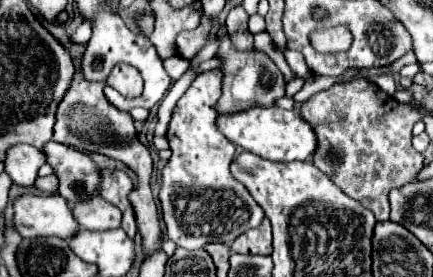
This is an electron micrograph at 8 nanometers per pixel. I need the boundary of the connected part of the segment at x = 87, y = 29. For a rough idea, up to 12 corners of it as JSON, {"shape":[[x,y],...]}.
{"shape":[[88,19],[71,36],[75,44],[87,43],[92,35]]}

